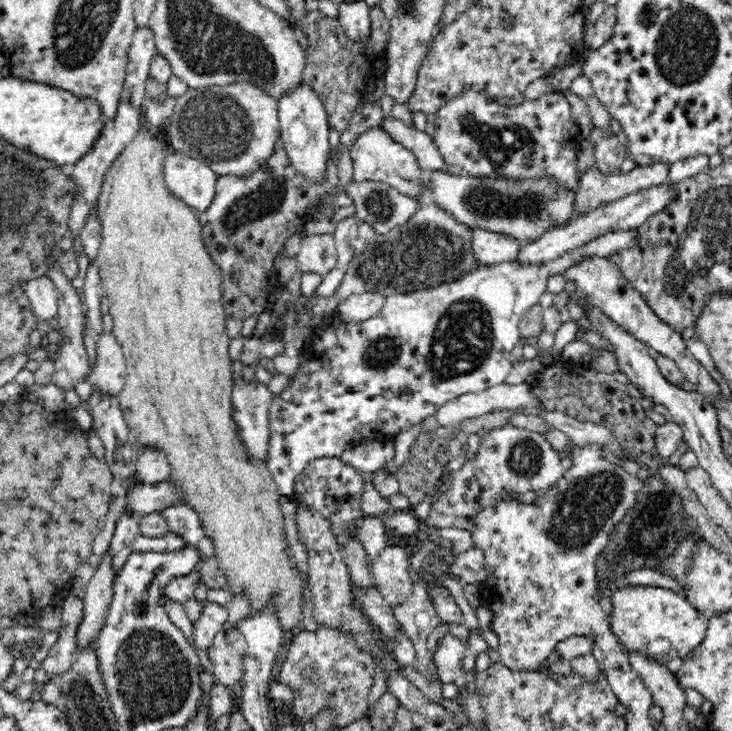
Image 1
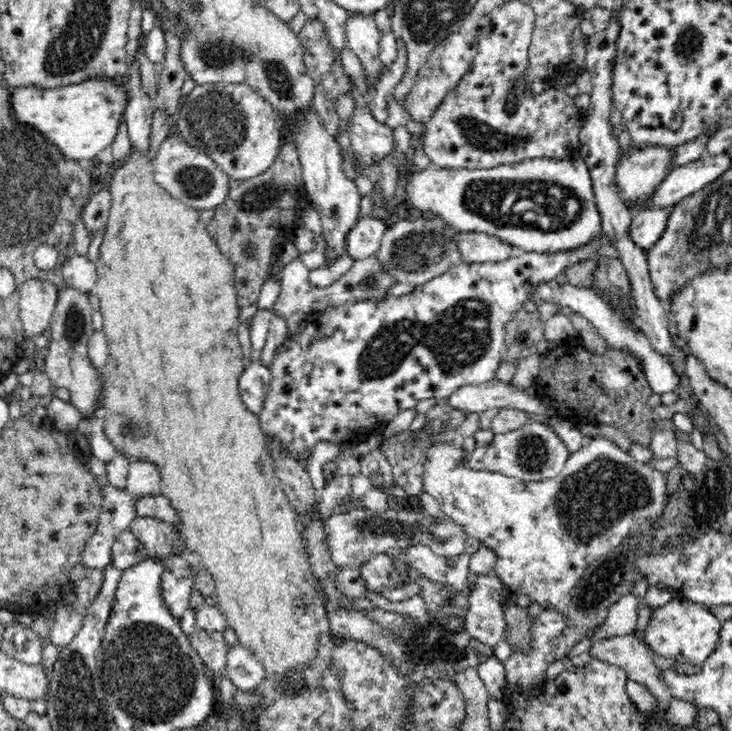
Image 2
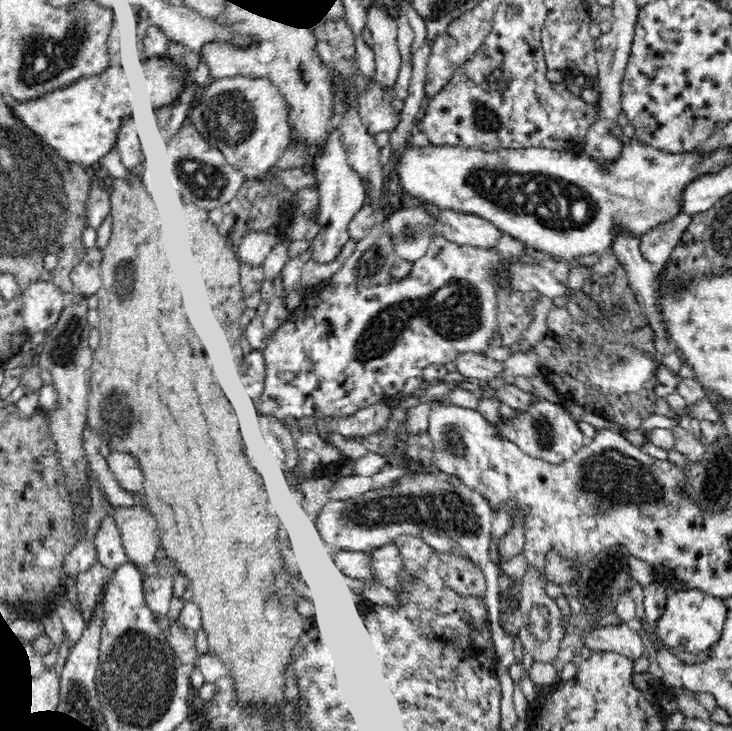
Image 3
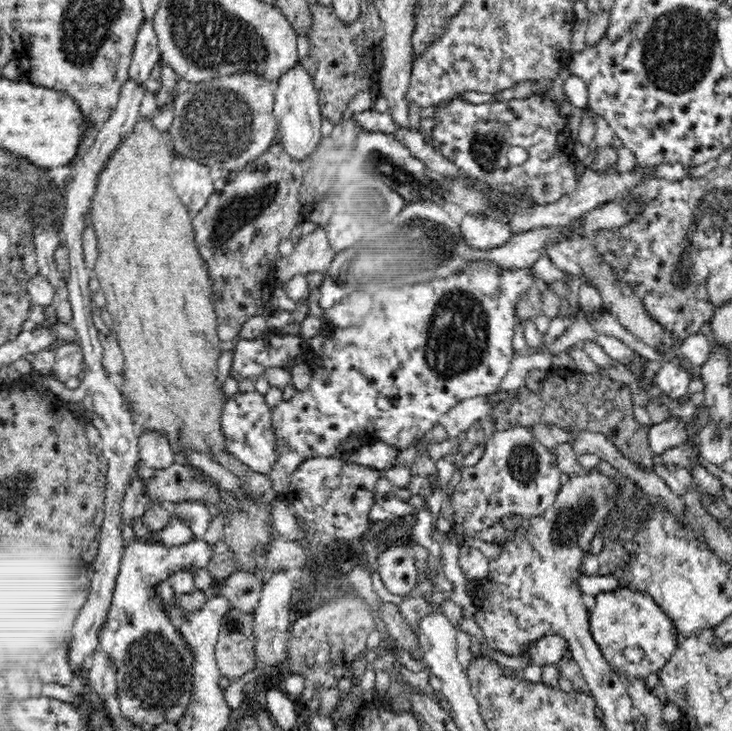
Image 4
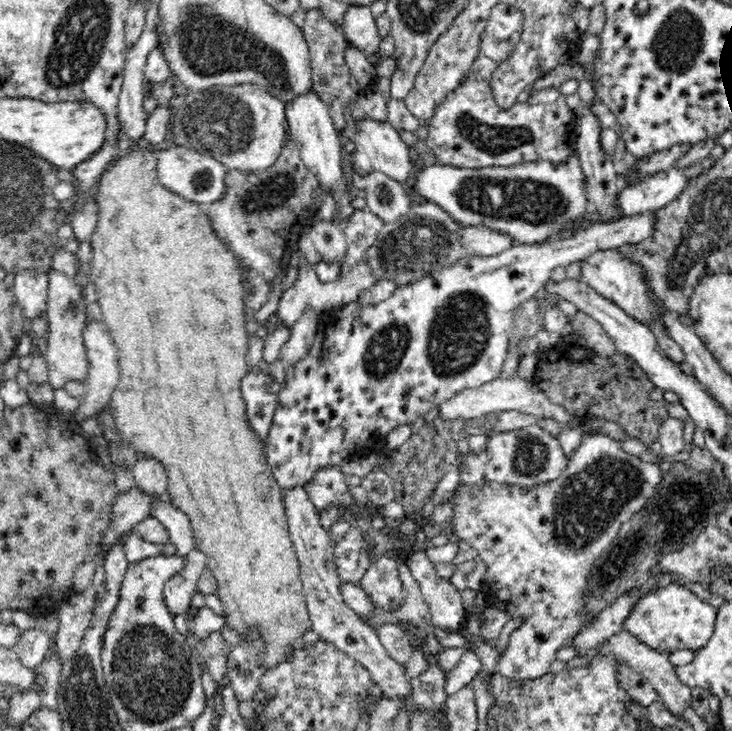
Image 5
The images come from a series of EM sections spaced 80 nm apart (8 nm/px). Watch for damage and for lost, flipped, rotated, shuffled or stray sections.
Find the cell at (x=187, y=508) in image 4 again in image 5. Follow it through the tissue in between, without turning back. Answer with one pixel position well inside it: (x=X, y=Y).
(x=181, y=535)

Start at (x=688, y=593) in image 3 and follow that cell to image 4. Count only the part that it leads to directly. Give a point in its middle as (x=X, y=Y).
(x=636, y=636)

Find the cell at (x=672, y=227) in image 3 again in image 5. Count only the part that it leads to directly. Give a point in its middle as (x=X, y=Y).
(x=365, y=371)

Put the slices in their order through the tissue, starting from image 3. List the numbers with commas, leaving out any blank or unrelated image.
3, 2, 5, 1, 4

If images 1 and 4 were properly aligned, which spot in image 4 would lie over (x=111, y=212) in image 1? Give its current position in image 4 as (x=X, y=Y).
(x=111, y=211)

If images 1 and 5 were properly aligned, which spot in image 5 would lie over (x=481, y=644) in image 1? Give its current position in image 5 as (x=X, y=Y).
(x=480, y=650)

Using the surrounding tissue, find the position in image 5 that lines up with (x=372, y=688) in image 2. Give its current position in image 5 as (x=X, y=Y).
(x=361, y=699)

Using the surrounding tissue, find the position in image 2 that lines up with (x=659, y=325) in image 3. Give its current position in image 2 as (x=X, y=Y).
(x=654, y=313)

